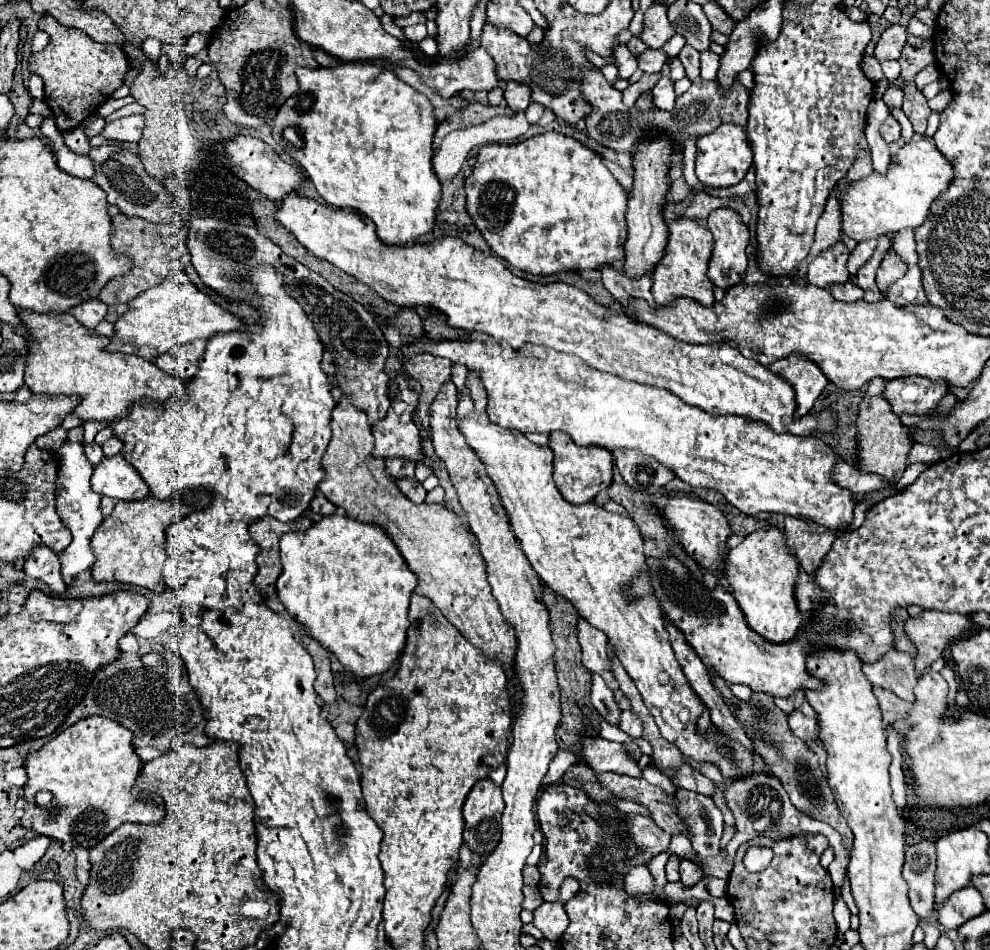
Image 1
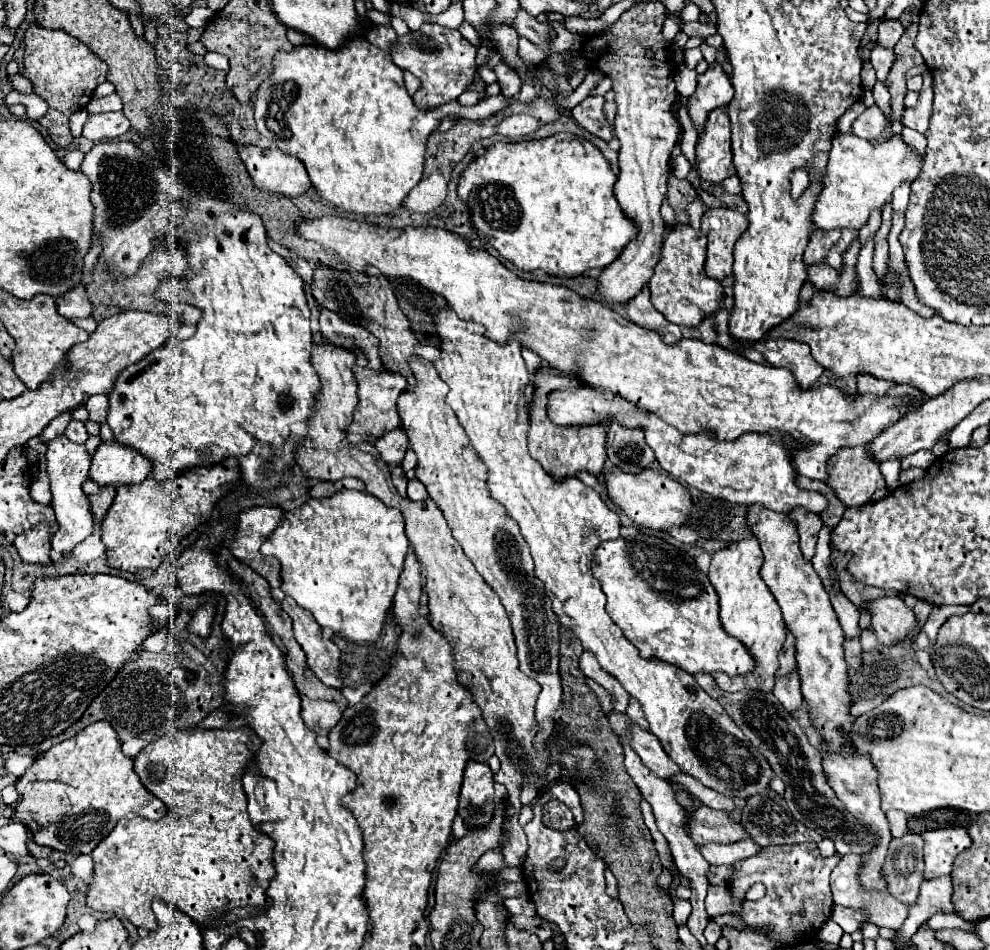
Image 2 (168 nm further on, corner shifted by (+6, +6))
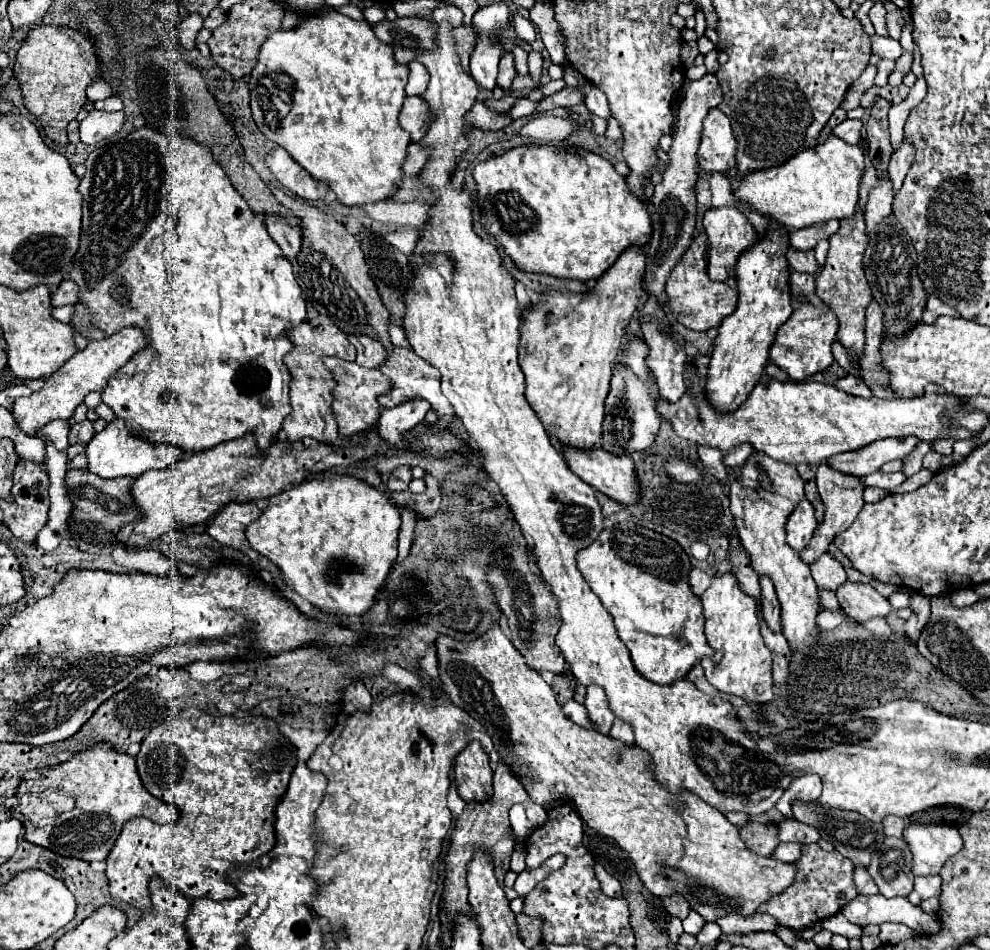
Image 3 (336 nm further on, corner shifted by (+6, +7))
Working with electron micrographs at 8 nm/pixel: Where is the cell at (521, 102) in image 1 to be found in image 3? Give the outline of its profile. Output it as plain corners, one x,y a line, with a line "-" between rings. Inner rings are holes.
507,53
501,57
501,63
499,63
499,75
497,75
497,85
501,89
509,89
513,79
517,77
517,71
515,71
515,65
513,65
513,55

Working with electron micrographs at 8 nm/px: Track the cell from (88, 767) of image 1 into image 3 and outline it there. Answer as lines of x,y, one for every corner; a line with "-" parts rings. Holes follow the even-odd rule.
95,741
85,751
77,753
73,759
49,767
45,777
39,781
23,779
21,793
25,791
45,791
61,789
75,797
75,809
57,817
53,825
25,833
29,843
47,847
63,857
77,857
83,861
105,861
115,839
119,837
123,823
133,817
147,817
155,823
173,823
177,819
177,807
153,797
143,785
135,769
135,759
117,753
109,743

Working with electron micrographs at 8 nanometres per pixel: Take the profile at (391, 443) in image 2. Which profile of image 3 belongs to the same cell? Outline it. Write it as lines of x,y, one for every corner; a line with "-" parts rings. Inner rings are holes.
413,399
409,403
401,403
393,409
383,409
381,419
377,423
379,437
389,443
393,449
407,447
407,435
417,427
429,411
429,403
425,399

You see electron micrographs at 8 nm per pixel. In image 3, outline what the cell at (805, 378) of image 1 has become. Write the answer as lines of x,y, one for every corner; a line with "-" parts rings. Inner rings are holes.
799,305
787,319
787,323
783,323
777,331
775,343
769,349
769,359
777,367
781,367
793,381
803,381
805,377
811,377
833,363
831,343
835,341
837,329
839,321
833,313
823,313
811,305

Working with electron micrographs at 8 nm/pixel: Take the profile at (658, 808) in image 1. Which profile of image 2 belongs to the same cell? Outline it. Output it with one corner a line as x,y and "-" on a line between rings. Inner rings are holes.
701,806
701,816
697,816
697,824
693,824
691,840
701,846
709,842
717,844
733,844
751,838
749,832
739,824
733,822
727,812
717,812
707,806

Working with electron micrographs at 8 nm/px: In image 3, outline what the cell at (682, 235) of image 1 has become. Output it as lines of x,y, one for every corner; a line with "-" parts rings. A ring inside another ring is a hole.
705,233
693,239
685,255
681,255
681,263
673,267
673,275
669,275
665,293
667,293
667,307
677,319
677,323
693,331
707,331
711,327
719,327
723,317
731,315
737,305
735,289
731,289
727,283
715,283
707,277
707,235

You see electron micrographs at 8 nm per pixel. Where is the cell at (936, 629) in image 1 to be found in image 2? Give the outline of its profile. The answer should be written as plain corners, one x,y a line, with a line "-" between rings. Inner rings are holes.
883,596
863,604
863,608
871,614
871,630
883,646
911,638
917,620
899,596

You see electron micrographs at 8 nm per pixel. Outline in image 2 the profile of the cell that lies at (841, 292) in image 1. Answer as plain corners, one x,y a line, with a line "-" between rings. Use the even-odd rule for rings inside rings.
817,262
817,264
807,266
807,282
811,282
817,290
827,290
833,284
837,284
837,280
839,280
837,270
825,262

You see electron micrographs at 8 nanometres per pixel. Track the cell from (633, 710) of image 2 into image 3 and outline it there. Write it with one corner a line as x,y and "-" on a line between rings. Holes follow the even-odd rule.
618,718
614,720
613,725
609,731
609,735
613,739
619,739
624,743
627,743
627,745
632,745
634,743
633,728

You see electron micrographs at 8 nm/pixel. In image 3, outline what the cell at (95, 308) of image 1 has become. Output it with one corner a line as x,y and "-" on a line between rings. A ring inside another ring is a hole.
65,279
65,283
61,283
53,297
51,297
51,305
53,307
63,307
63,305
77,305
79,301
79,287
75,281
71,279

